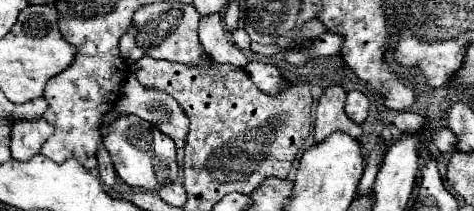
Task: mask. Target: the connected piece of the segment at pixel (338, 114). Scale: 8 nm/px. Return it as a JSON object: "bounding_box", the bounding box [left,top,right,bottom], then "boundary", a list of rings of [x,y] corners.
{"bounding_box":[315,87,363,143],"boundary":[[[329,87],[317,103],[317,119],[315,119],[315,143],[321,143],[329,137],[329,133],[343,131],[351,135],[353,139],[361,141],[363,129],[361,125],[355,125],[345,115],[345,91],[343,87]]]}

